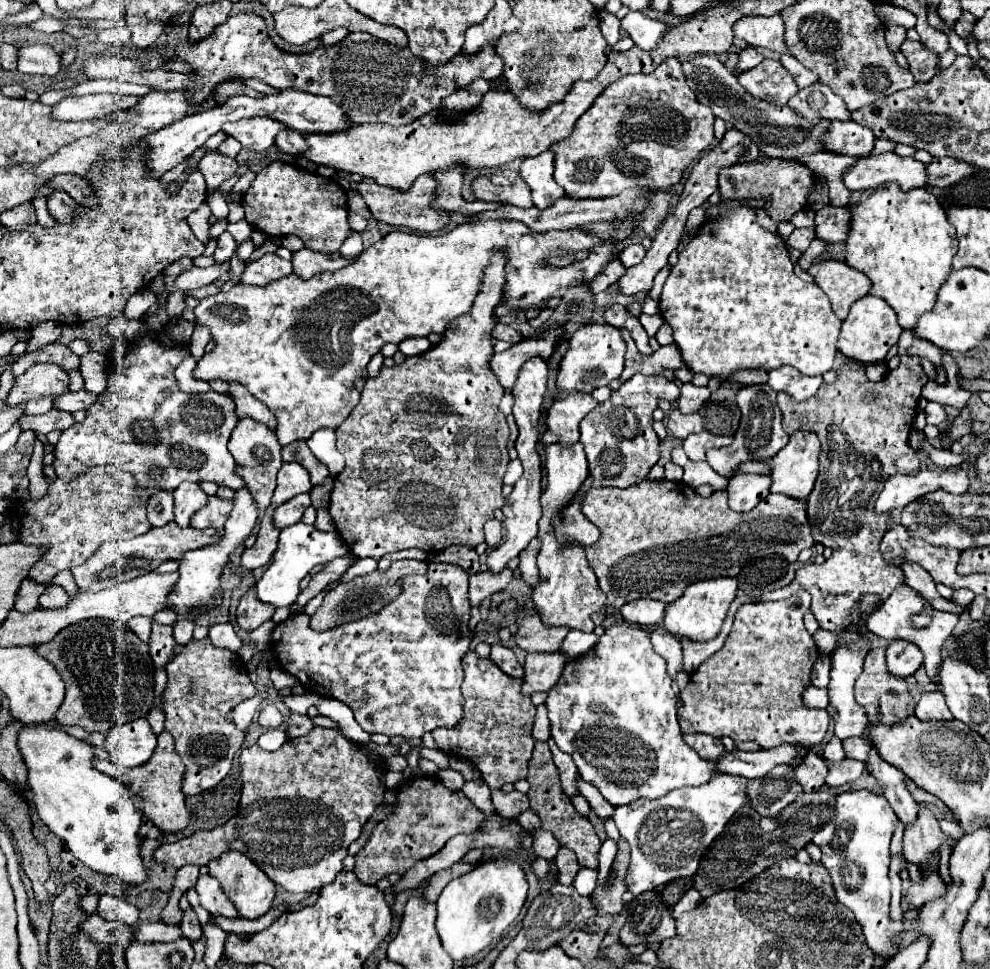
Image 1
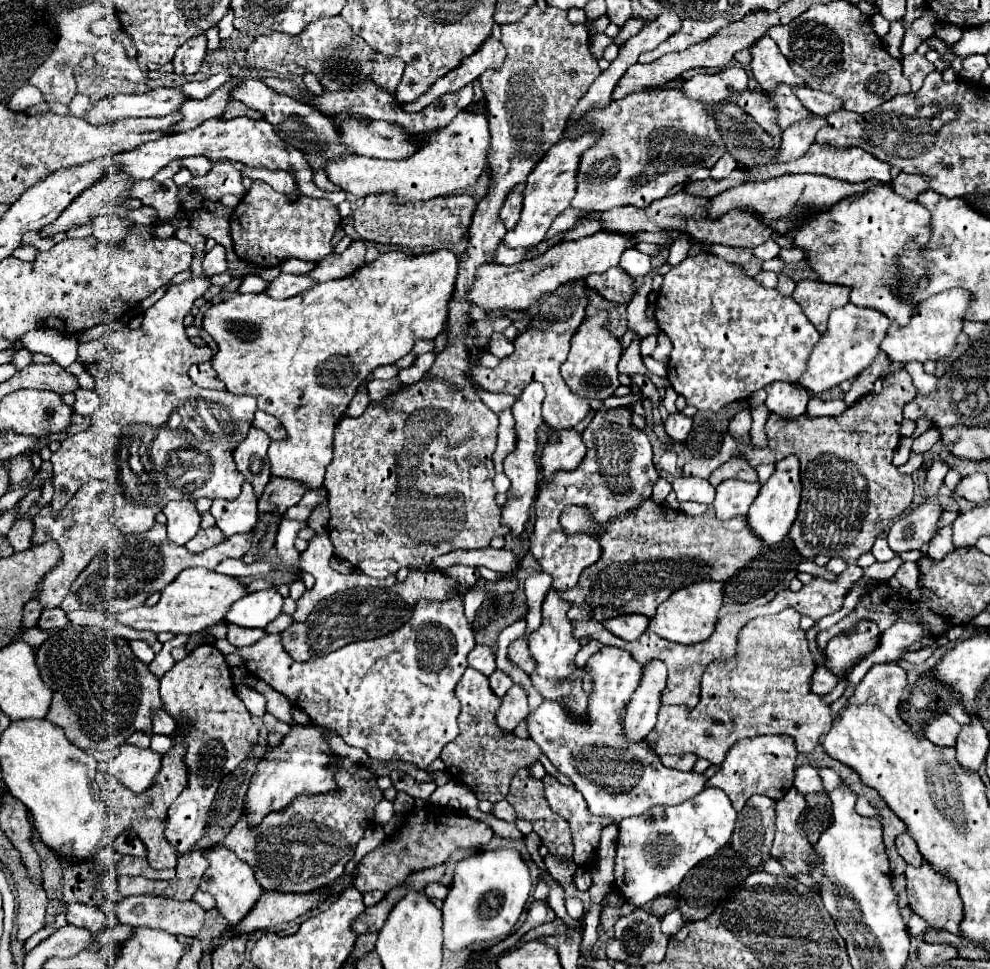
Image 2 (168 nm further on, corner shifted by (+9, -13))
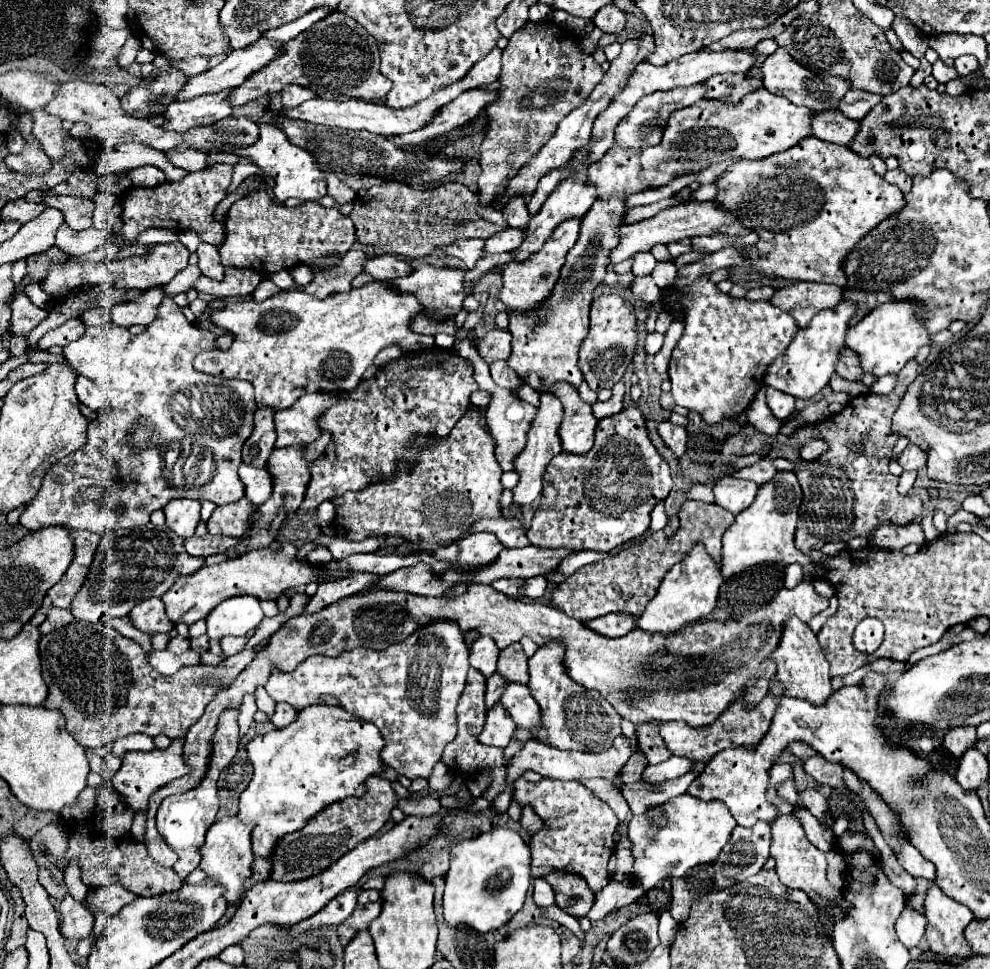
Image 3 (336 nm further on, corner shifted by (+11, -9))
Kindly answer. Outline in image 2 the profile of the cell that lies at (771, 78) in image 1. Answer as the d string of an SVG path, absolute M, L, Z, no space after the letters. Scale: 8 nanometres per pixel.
M781 84L777 88L777 92L767 94L771 102L775 102L775 108L779 112L779 126L781 130L785 130L787 126L795 124L795 122L803 122L803 118L809 118L811 112L799 102L799 98L793 94L793 90L785 84Z

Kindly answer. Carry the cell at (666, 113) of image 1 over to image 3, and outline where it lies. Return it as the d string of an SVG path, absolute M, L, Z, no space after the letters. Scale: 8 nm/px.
M765 88L751 90L745 94L737 104L731 104L723 98L703 98L701 102L675 110L669 116L669 122L663 128L661 142L655 146L643 146L643 148L623 148L613 144L607 154L587 168L587 186L593 186L597 190L597 196L631 196L639 192L647 192L651 188L659 188L669 184L671 180L683 176L683 174L695 174L711 164L719 164L723 160L743 156L743 158L767 158L771 154L783 152L793 148L799 140L807 138L811 134L809 126L811 110L805 106L795 106L787 98L775 96Z

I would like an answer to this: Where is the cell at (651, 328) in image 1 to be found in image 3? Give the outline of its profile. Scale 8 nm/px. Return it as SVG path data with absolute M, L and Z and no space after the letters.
M651 332L651 334L647 334L647 338L645 338L645 352L647 352L649 356L653 356L653 354L661 348L661 344L663 344L663 334Z

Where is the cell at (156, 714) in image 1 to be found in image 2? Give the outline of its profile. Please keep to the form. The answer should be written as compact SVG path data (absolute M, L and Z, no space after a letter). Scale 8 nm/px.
M153 734L151 736L151 750L159 752L159 754L167 754L167 750L171 750L173 740L171 736L163 736L163 734Z

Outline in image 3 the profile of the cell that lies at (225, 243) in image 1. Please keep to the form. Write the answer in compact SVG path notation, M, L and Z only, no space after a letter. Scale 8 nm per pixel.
M203 242L203 244L199 244L197 254L199 254L199 268L201 268L203 276L209 276L213 280L221 280L225 268L219 260L219 248L213 246L213 244Z

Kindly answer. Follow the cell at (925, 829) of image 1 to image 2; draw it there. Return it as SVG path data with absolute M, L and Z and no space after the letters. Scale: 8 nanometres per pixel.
M923 862L923 866L919 868L907 866L905 876L907 876L909 906L915 914L919 914L927 922L927 928L945 930L959 936L959 922L963 920L963 902L959 898L955 882L949 882L945 876L937 874L927 862Z

